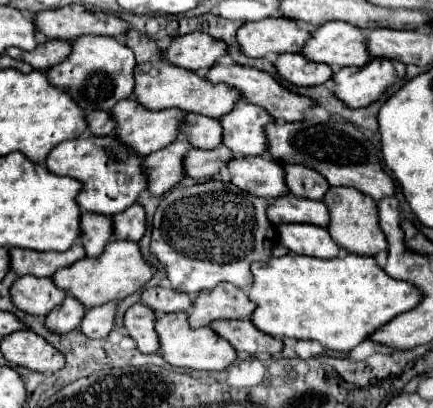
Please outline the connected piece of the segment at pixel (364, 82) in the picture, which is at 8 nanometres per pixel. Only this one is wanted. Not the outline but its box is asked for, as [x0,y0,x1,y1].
[332,60,396,110]

